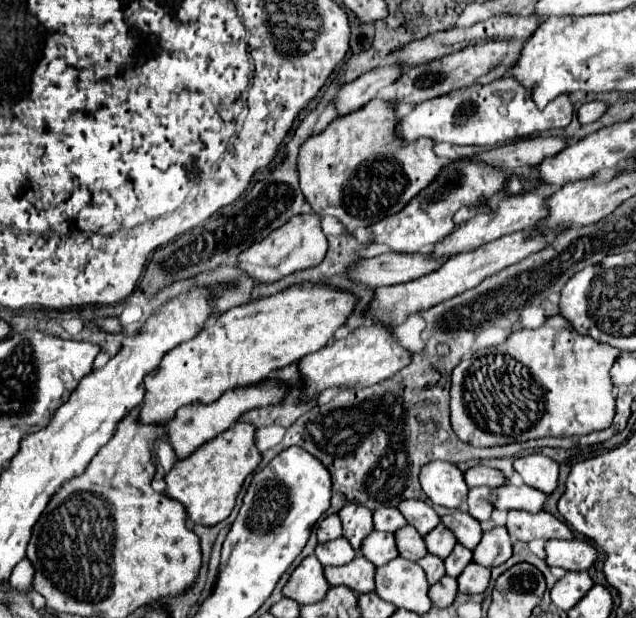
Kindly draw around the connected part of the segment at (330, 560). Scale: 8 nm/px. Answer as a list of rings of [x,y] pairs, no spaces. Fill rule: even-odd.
[[[339,537],[339,539],[333,539],[329,543],[319,543],[315,547],[315,555],[323,567],[329,567],[329,565],[345,565],[345,563],[353,561],[355,551],[349,545],[349,541]]]

